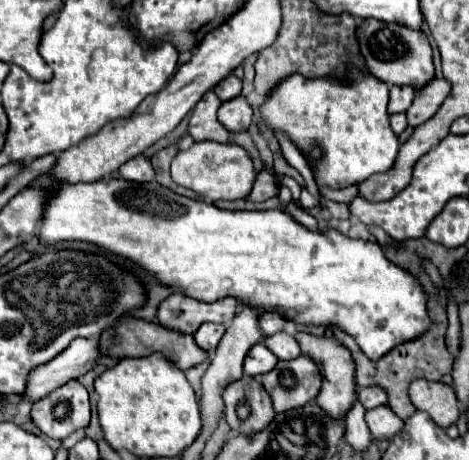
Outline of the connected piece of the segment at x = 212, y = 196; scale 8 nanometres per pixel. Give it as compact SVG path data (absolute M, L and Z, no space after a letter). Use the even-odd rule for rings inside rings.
M196 142L188 150L180 150L172 160L172 180L184 188L194 190L198 196L210 202L246 198L252 190L254 178L256 174L252 168L252 160L248 152L238 144Z

